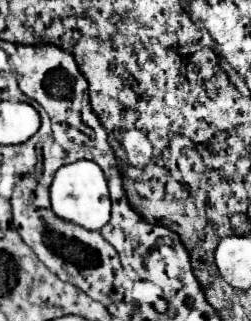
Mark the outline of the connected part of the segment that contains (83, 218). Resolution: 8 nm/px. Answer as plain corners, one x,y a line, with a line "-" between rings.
79,160
73,164
61,166
53,178
49,192
51,192
51,208
61,220
73,222
87,230
101,230
109,222
111,200
109,200
107,180
95,162

